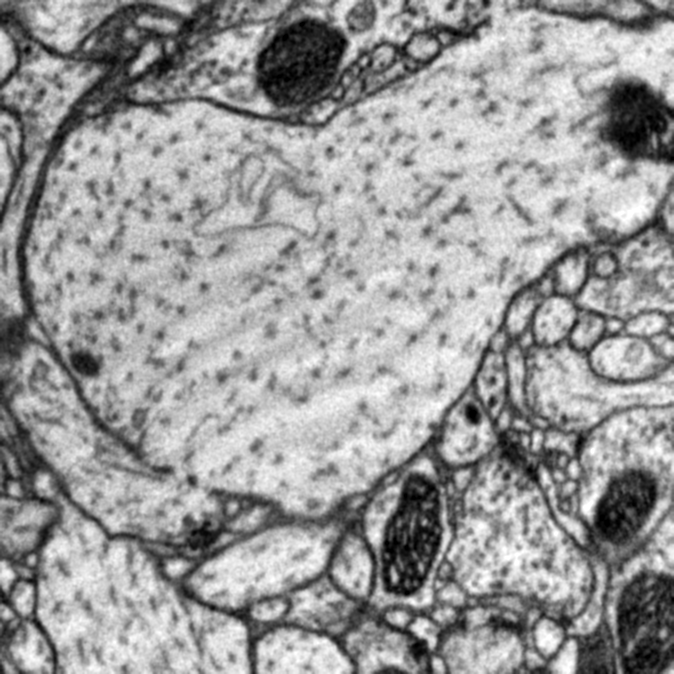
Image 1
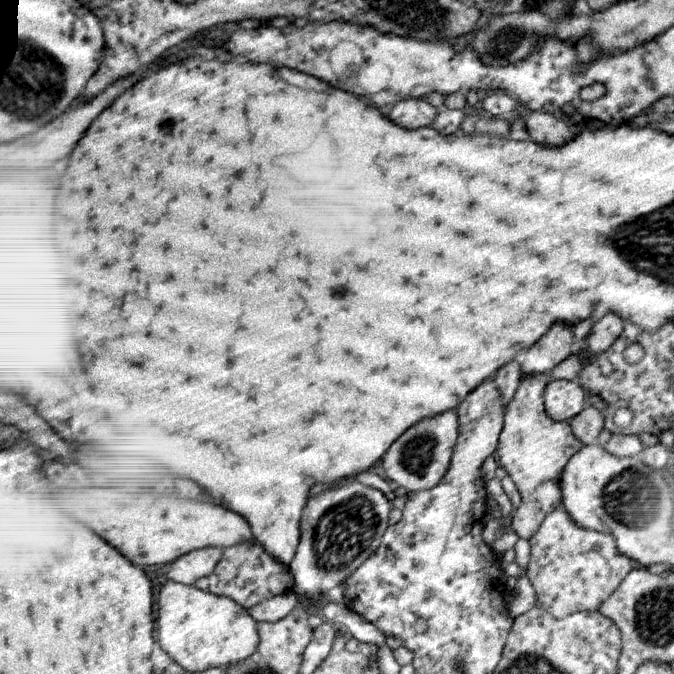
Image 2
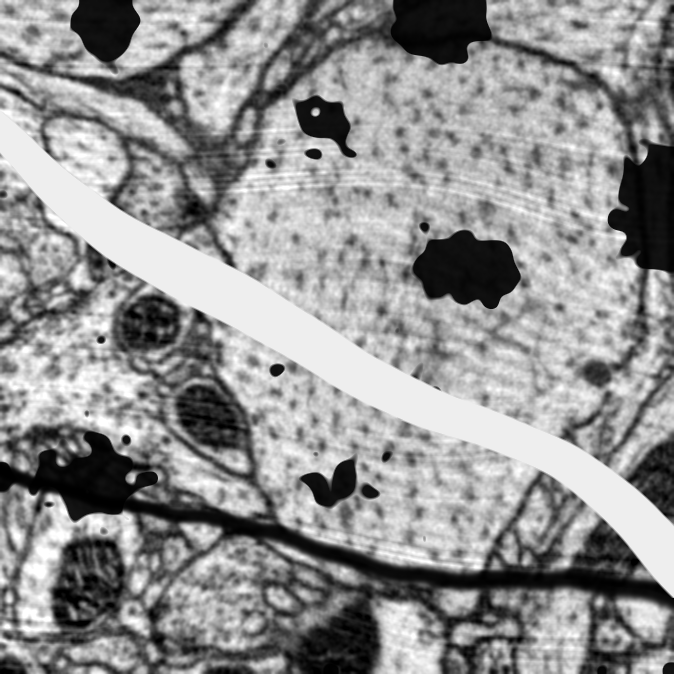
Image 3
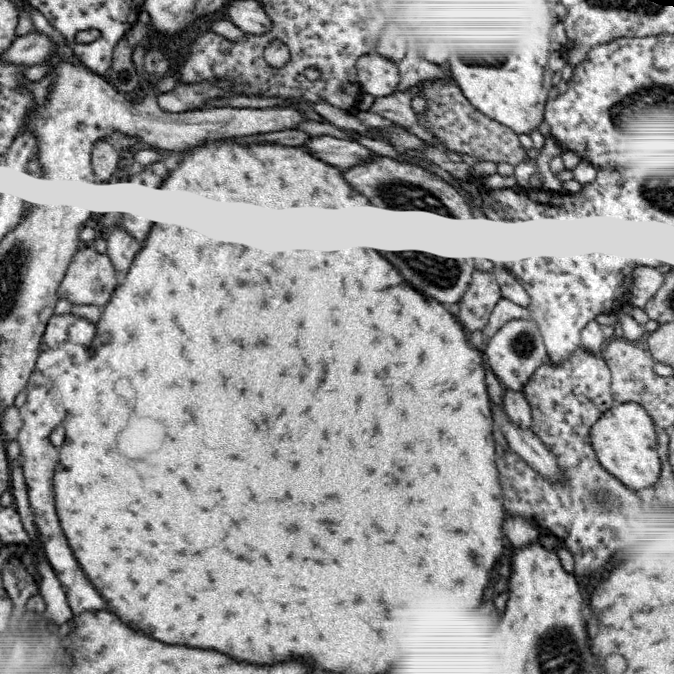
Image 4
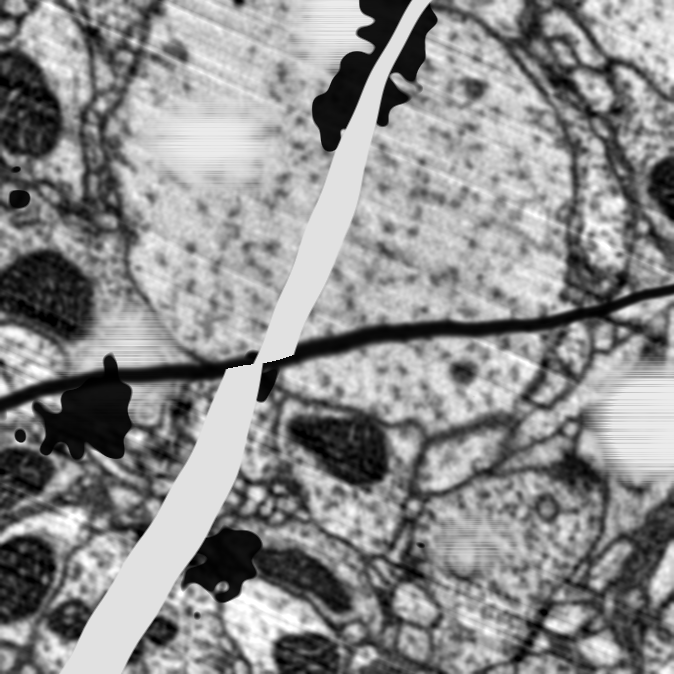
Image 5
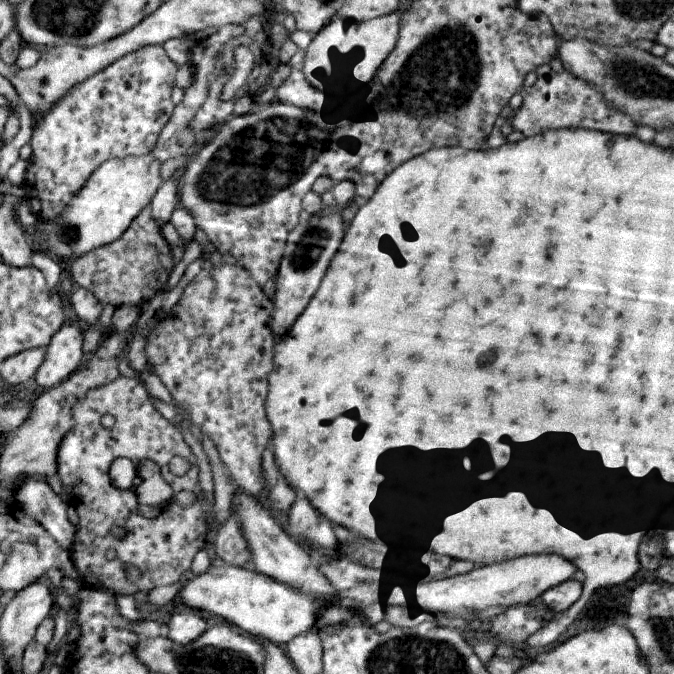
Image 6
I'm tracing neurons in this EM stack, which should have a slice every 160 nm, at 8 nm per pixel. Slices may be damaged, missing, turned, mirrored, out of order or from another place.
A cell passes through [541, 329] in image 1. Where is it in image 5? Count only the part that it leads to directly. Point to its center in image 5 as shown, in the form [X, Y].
[410, 603]

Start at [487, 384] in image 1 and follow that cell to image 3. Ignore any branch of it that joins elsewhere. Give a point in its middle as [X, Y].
[53, 371]

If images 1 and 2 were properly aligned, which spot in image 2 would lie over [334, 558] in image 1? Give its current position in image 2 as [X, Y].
[261, 542]

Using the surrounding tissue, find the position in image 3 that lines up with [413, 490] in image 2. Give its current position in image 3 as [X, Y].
[154, 390]

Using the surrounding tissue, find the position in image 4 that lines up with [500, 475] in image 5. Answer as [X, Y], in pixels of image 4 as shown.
[235, 132]

